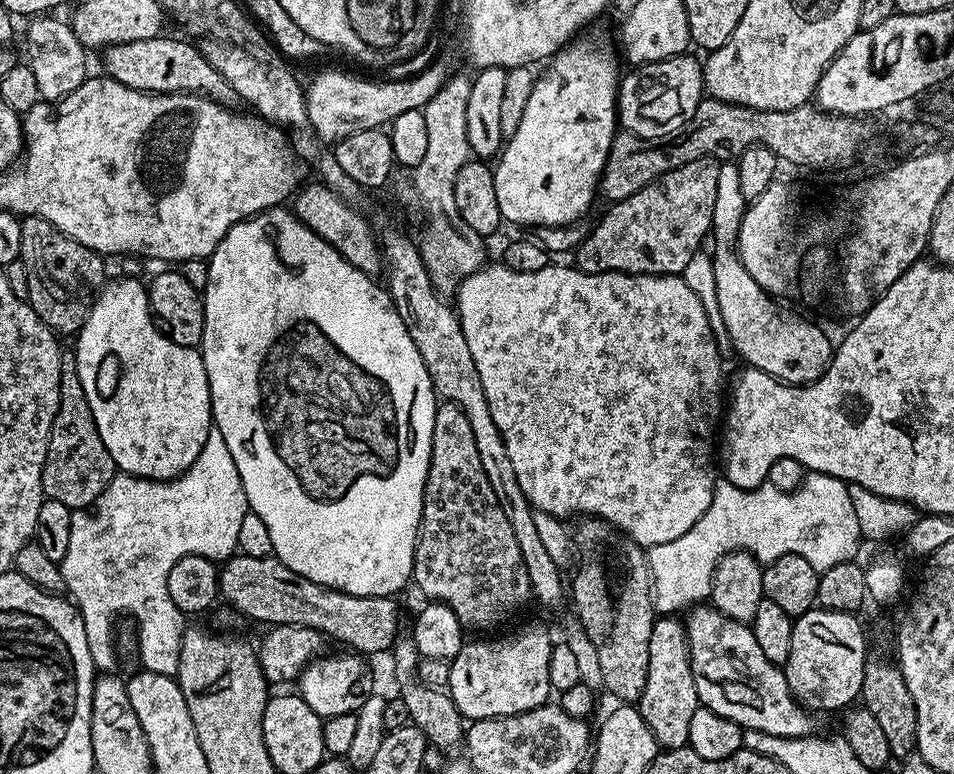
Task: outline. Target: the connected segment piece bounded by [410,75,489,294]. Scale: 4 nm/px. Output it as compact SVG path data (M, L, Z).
M449 75L438 94L434 94L434 98L430 98L428 105L422 109L426 130L430 130L430 134L422 162L418 162L418 166L410 172L415 199L418 204L420 200L424 207L424 233L418 236L420 257L430 274L430 282L434 282L436 291L441 294L455 293L462 281L483 268L489 259L484 249L485 237L462 222L462 214L454 203L454 181L458 179L458 170L462 170L470 158L466 138L466 102L470 98L471 85L467 75Z

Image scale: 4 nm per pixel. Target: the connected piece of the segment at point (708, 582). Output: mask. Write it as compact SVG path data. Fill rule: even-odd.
M808 472L793 492L783 492L767 482L756 488L717 483L706 514L682 538L647 549L653 609L660 614L680 614L676 612L683 613L689 606L707 601L712 595L714 570L720 559L731 552L749 552L761 565L786 554L798 554L822 573L830 566L838 566L838 562L859 557L860 533L878 542L909 530L919 517L912 504L884 499L861 484L847 484L821 472Z

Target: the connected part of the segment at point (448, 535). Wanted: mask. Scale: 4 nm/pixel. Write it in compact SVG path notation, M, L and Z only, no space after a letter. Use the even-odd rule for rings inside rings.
M441 401L436 407L431 462L423 492L423 510L419 536L416 539L412 580L426 596L425 599L450 606L460 624L468 630L494 628L508 621L533 599L530 576L526 571L522 552L515 540L514 530L487 481L486 470L483 469L475 448L470 422L460 407L448 401Z

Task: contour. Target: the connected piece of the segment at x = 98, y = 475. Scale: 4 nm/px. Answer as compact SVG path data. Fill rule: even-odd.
M72 354L61 355L60 358L60 401L54 414L54 422L48 439L48 453L44 459L42 470L42 486L47 499L62 502L67 508L79 510L87 508L106 490L106 486L117 475L118 469L114 458L110 458L110 450L106 450L106 442L98 434L98 426L94 422L94 414L90 414L90 402L86 402L86 390L82 390L82 382L76 373L76 358Z

